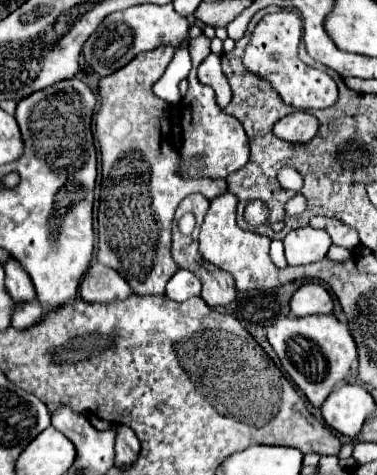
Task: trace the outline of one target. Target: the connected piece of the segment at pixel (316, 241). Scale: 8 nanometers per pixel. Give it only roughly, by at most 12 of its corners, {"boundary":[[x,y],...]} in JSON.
{"boundary":[[314,227],[284,237],[288,265],[326,257],[332,239]]}

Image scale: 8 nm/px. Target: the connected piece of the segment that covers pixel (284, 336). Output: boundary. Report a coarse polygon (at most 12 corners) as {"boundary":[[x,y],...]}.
{"boundary":[[334,315],[268,329],[286,373],[320,407],[356,359]]}

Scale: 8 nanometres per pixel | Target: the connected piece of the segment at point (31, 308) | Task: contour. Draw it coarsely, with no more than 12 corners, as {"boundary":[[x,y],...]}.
{"boundary":[[38,301],[16,303],[12,327],[28,329],[42,317]]}

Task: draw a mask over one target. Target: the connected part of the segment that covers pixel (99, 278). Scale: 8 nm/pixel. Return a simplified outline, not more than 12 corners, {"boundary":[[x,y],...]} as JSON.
{"boundary":[[102,263],[82,277],[80,297],[88,303],[126,299],[124,277]]}

